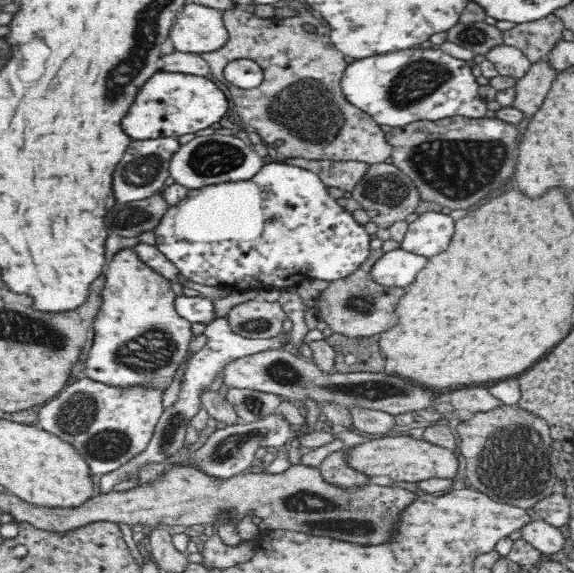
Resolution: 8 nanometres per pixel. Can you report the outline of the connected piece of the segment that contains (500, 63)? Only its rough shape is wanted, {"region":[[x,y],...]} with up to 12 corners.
{"region":[[496,45],[484,56],[499,75],[521,78],[533,64],[522,51]]}

